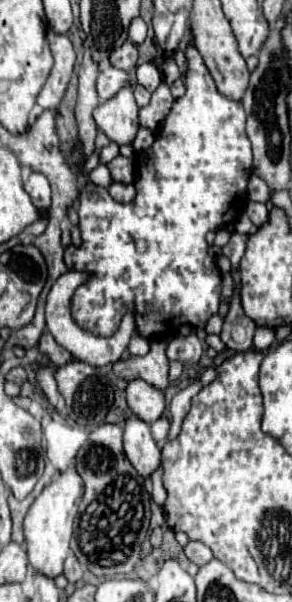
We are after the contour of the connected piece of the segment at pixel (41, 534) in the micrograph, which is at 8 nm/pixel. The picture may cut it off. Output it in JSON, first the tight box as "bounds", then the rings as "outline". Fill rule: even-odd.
{"bounds":[24,460,84,578],"outline":[[[72,460],[68,470],[62,472],[54,482],[50,482],[30,506],[24,520],[24,534],[26,534],[28,560],[30,560],[32,572],[42,572],[50,578],[56,578],[58,574],[62,574],[64,560],[70,554],[68,544],[72,538],[72,524],[76,518],[82,494],[84,494],[84,482],[80,474],[76,474],[76,462]]]}

